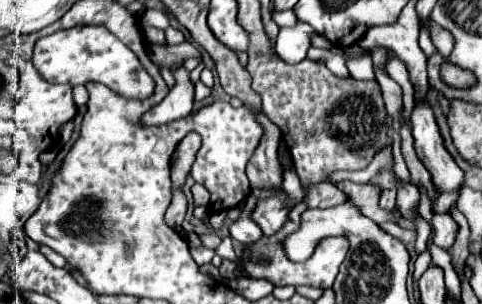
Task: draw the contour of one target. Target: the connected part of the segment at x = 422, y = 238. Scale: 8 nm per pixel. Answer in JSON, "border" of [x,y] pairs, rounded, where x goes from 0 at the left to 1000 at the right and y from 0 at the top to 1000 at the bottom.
{"border":[[[871,704],[853,724],[865,740],[865,786],[861,813],[867,836],[871,836],[880,826],[880,819],[884,819],[884,793],[894,770],[894,743]]]}

